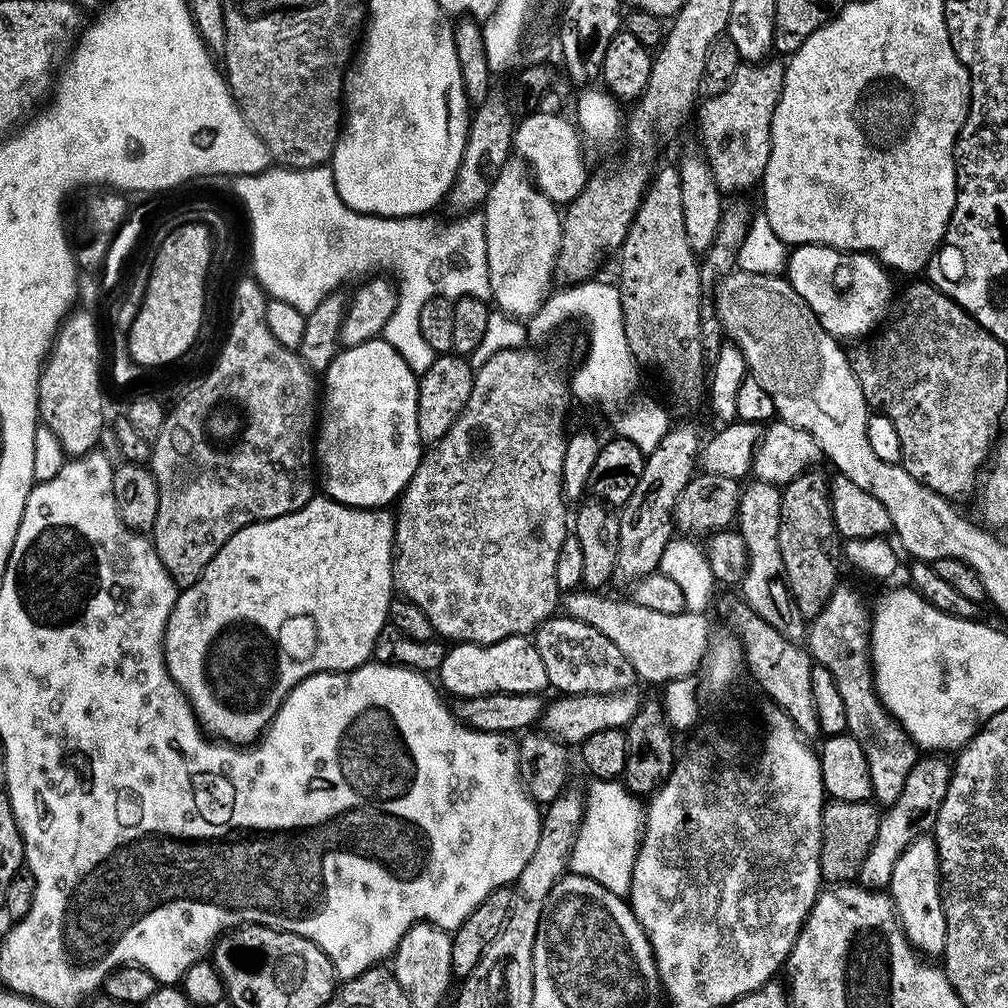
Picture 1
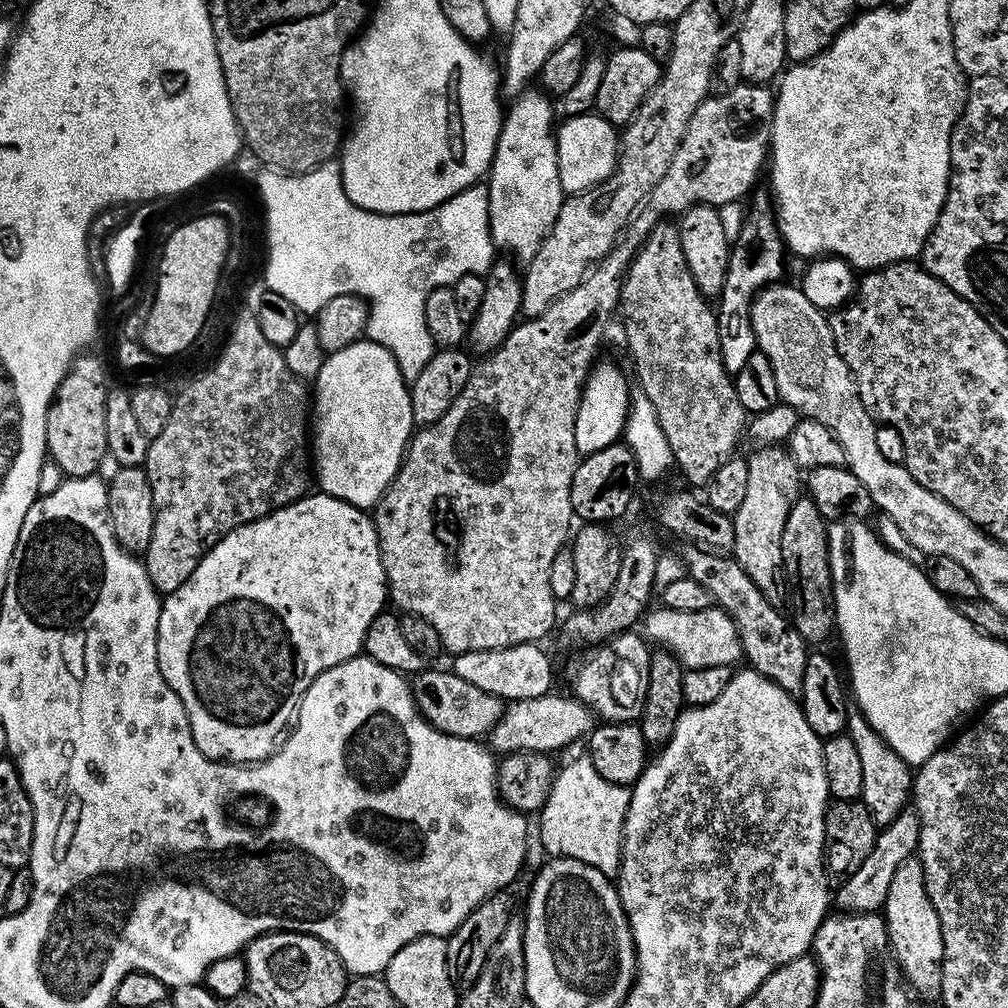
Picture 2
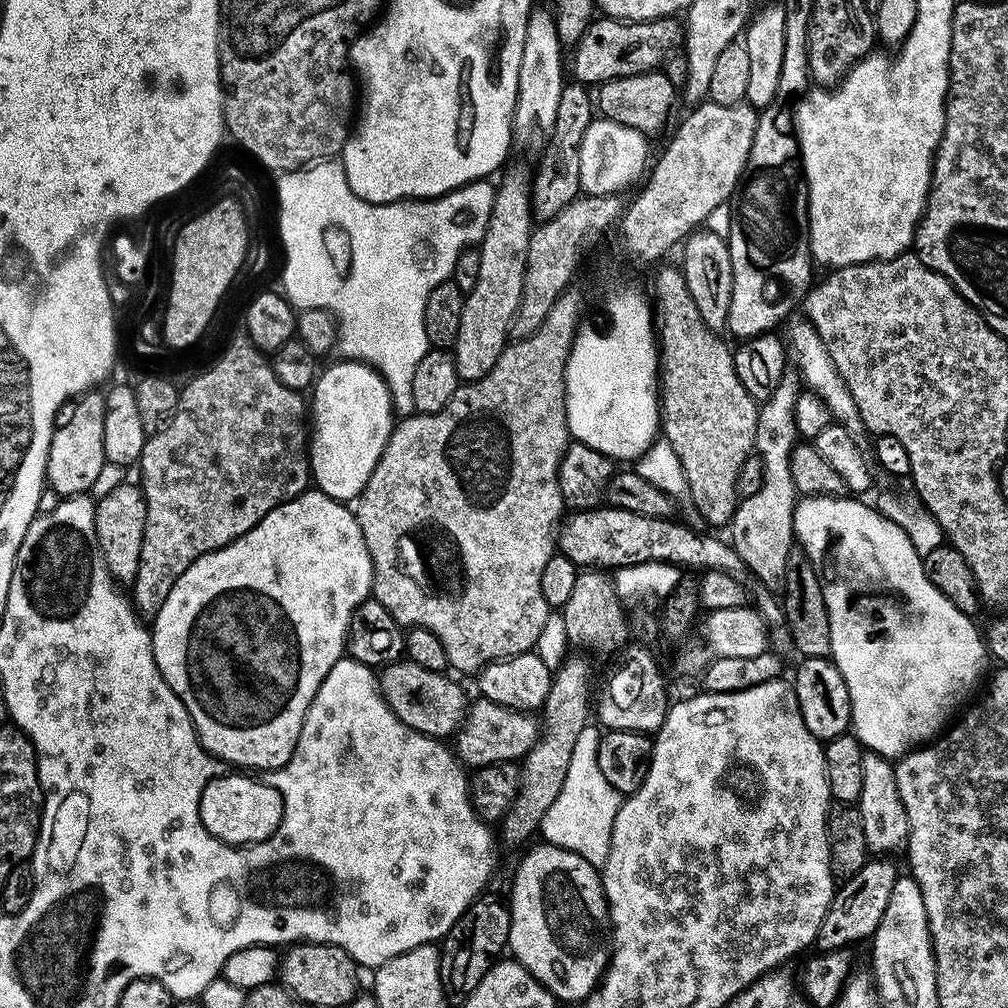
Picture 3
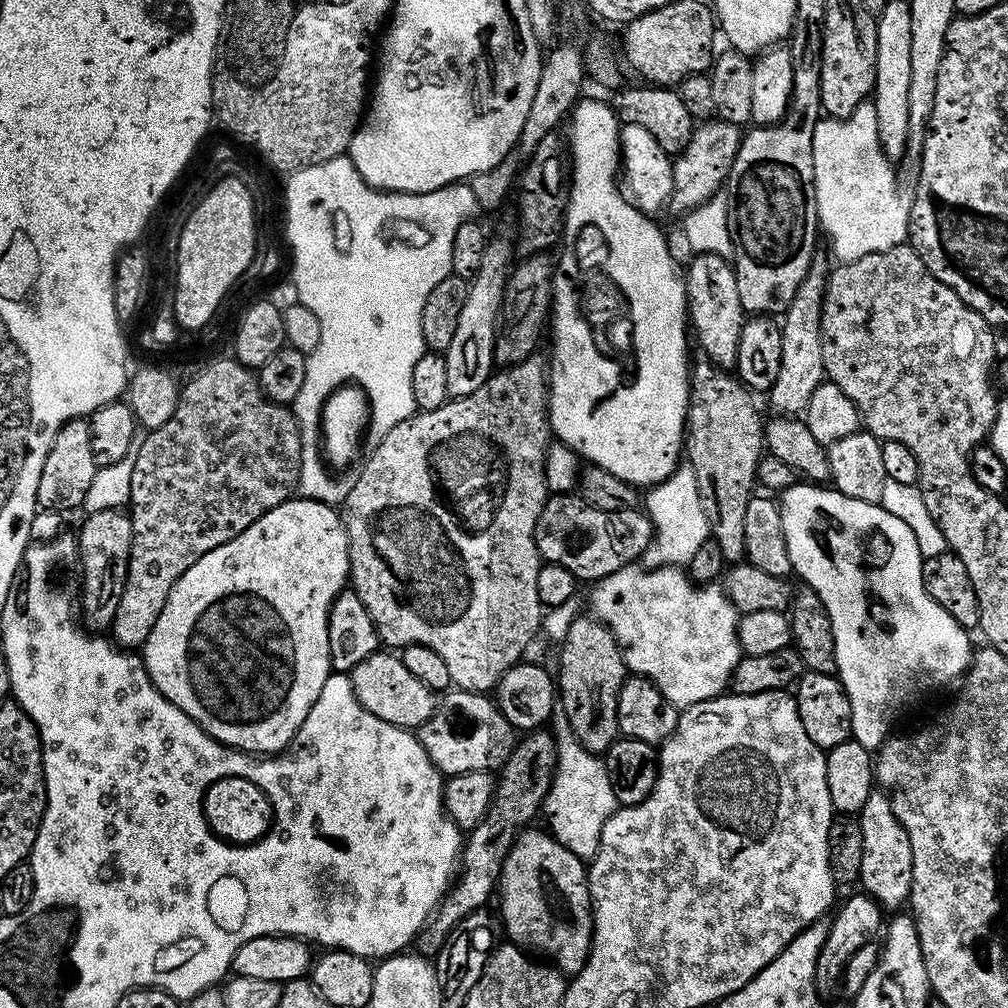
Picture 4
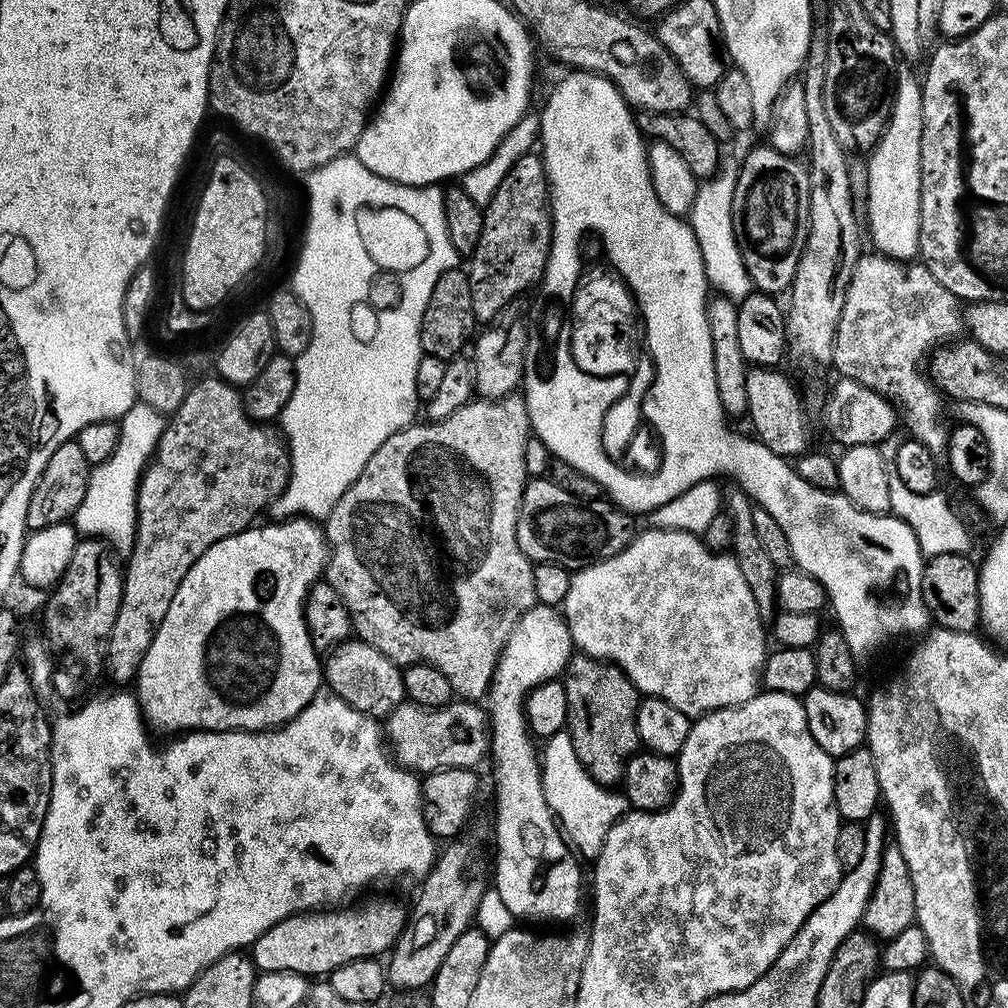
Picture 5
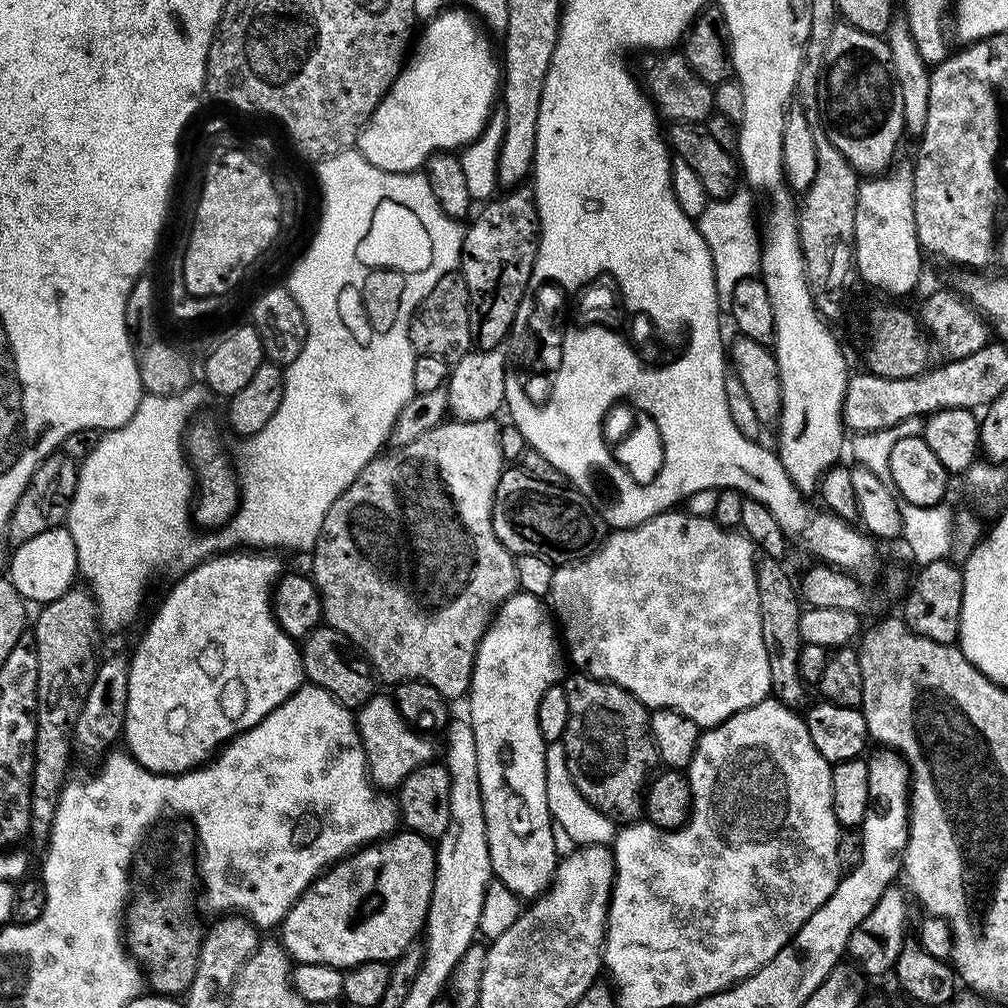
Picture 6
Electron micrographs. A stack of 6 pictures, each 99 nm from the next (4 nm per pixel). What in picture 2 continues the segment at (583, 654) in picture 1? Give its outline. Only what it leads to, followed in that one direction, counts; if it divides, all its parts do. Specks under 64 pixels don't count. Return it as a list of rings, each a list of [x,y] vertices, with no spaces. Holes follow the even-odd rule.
[[[629,630],[605,640],[593,652],[596,653],[581,666],[576,676],[575,695],[601,721],[614,724],[639,721],[642,706],[646,706],[646,686],[650,678],[652,652],[649,641],[639,631]]]

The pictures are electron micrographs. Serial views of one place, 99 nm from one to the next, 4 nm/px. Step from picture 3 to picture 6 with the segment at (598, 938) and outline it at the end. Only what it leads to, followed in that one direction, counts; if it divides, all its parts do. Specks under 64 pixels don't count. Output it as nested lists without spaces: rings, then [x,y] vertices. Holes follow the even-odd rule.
[[[517,591],[500,605],[480,639],[472,667],[472,686],[466,693],[466,716],[478,746],[478,782],[482,786],[482,810],[486,814],[486,842],[490,846],[492,875],[524,902],[531,902],[547,892],[556,875],[557,833],[552,811],[548,808],[546,742],[542,730],[538,730],[538,702],[542,702],[546,690],[565,679],[564,664],[566,656],[562,651],[562,640],[545,601],[529,592]]]

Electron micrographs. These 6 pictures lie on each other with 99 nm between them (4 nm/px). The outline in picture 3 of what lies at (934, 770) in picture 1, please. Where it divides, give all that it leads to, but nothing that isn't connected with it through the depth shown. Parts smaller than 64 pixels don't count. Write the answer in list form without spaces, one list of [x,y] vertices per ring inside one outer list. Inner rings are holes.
[[[870,858],[858,870],[858,874],[847,877],[832,893],[832,901],[826,910],[826,918],[822,918],[822,926],[816,935],[815,947],[821,953],[836,952],[847,949],[850,944],[859,940],[871,941],[878,930],[878,922],[882,922],[882,914],[890,902],[890,893],[894,890],[894,882],[898,869],[892,858]]]

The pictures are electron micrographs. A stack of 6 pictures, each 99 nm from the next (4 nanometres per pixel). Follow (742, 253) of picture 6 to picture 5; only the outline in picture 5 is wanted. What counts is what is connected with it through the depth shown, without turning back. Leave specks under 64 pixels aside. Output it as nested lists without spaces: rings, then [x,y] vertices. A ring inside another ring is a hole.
[[[721,155],[720,164],[716,167],[716,175],[709,176],[696,189],[694,206],[686,219],[694,230],[694,238],[698,238],[698,250],[702,250],[704,273],[709,285],[719,290],[730,300],[745,300],[754,291],[752,279],[746,270],[746,262],[742,262],[740,247],[734,234],[734,186],[736,176],[740,172],[740,160],[737,157]]]

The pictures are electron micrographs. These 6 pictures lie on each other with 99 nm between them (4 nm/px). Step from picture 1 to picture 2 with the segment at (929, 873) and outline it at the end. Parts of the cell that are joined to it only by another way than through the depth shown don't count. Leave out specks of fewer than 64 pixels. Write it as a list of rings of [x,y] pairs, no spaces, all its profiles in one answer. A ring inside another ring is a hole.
[[[913,858],[902,862],[894,879],[890,881],[890,894],[886,894],[886,902],[882,909],[884,923],[888,925],[888,941],[892,954],[896,957],[896,965],[907,987],[921,1001],[935,1001],[942,986],[942,926],[938,922],[938,914],[930,902],[930,894],[926,894],[924,871],[919,859]]]

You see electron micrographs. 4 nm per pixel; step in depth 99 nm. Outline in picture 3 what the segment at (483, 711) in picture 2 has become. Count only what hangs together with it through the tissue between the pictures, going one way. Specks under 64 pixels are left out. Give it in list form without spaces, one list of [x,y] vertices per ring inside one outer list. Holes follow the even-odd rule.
[[[402,658],[397,664],[387,664],[382,669],[378,683],[384,700],[406,726],[433,738],[448,738],[464,721],[470,703],[470,696],[464,693],[463,686],[450,677],[442,672],[422,670],[422,666],[413,660]]]

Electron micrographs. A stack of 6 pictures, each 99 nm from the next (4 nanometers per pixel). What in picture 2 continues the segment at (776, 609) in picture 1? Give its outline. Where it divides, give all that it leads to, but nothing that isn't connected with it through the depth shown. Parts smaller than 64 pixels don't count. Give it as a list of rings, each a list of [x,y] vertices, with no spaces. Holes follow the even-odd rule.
[[[760,446],[753,456],[749,455],[747,461],[749,464],[749,473],[747,475],[747,487],[746,495],[743,496],[743,501],[740,506],[738,506],[736,512],[732,516],[732,521],[734,522],[734,546],[732,547],[731,555],[738,562],[738,566],[742,566],[742,570],[746,570],[746,574],[750,574],[750,582],[754,582],[754,586],[758,586],[758,590],[762,590],[764,595],[770,603],[779,605],[780,592],[782,596],[782,589],[785,587],[786,581],[784,578],[784,563],[782,562],[782,530],[786,526],[786,517],[790,514],[790,506],[794,506],[794,502],[801,495],[802,492],[802,469],[796,465],[791,452],[788,451],[787,447],[784,446]]]

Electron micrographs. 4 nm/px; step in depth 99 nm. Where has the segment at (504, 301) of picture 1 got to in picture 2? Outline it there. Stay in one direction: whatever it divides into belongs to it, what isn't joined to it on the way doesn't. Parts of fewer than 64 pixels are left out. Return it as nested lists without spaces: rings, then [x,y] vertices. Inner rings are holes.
[[[525,88],[521,96],[509,103],[512,104],[509,108],[507,105],[506,115],[500,121],[492,167],[486,173],[490,202],[488,225],[492,231],[493,245],[497,249],[505,248],[513,252],[520,262],[534,258],[566,199],[558,174],[556,133],[552,124],[553,101],[549,93],[536,88]]]

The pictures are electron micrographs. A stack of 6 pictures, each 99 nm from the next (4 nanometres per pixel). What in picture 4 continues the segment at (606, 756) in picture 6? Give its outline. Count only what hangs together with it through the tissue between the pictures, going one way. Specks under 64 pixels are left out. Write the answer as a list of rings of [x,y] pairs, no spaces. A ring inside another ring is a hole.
[[[595,615],[580,616],[564,632],[564,641],[560,644],[560,676],[558,672],[558,704],[566,714],[568,724],[574,730],[578,742],[586,750],[603,754],[620,736],[618,726],[618,696],[626,679],[624,656],[618,642],[604,623]]]

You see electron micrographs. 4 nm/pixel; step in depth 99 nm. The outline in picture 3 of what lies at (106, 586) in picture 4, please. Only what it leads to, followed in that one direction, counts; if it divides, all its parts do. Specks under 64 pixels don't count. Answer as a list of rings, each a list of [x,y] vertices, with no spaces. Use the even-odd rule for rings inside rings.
[[[139,483],[119,484],[110,490],[110,494],[99,497],[96,500],[94,526],[113,580],[121,586],[131,586],[138,574],[138,558],[142,558],[142,534],[146,534],[146,498]]]

